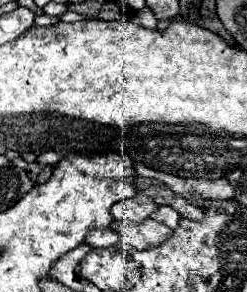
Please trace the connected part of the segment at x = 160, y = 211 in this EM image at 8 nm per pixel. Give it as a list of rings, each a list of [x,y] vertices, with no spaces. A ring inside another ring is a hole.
[[[159,206],[159,208],[157,208],[157,212],[153,212],[153,220],[157,220],[157,222],[165,224],[165,226],[167,226],[167,228],[171,228],[171,230],[175,230],[175,228],[177,228],[179,218],[181,218],[181,216],[179,216],[173,208],[169,208],[169,206]]]

